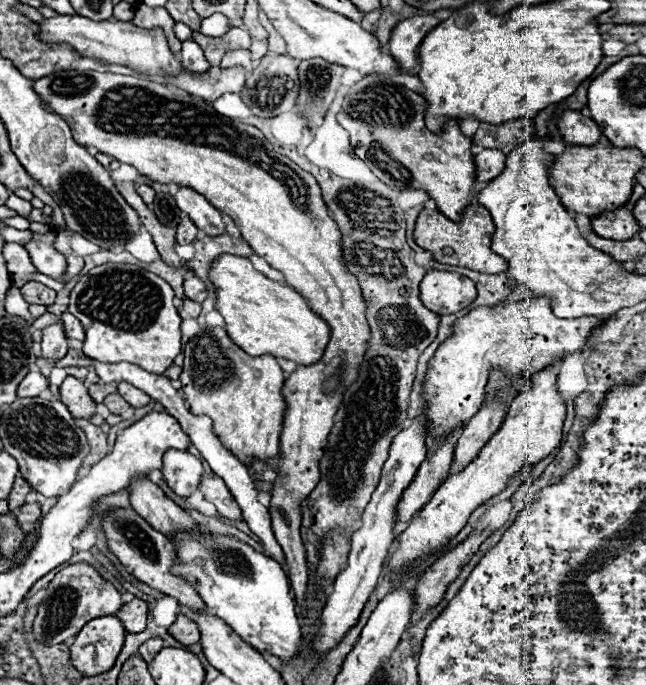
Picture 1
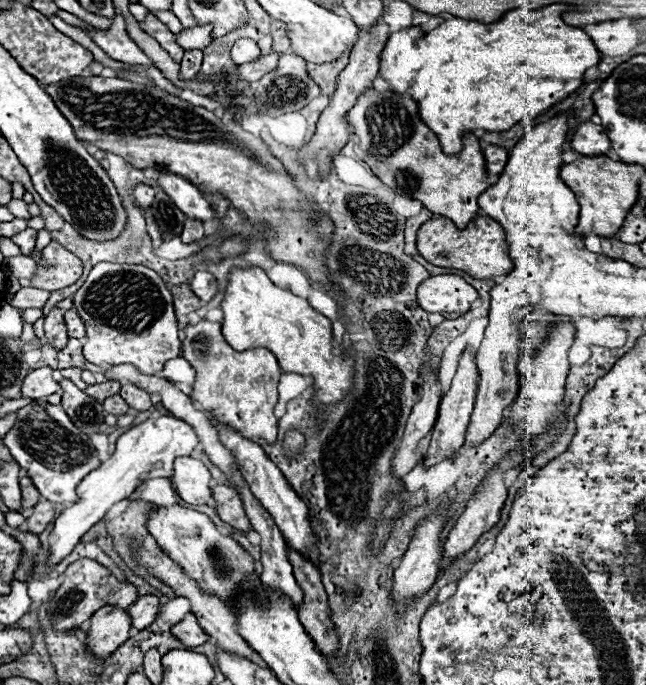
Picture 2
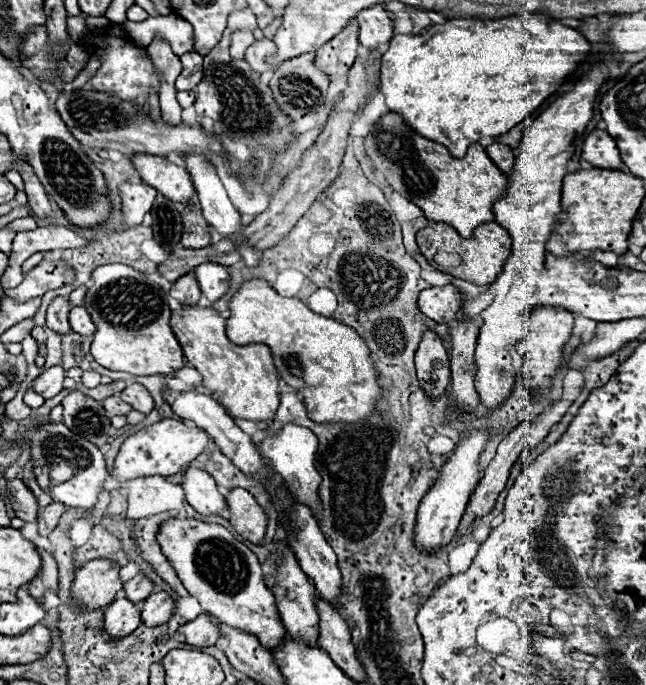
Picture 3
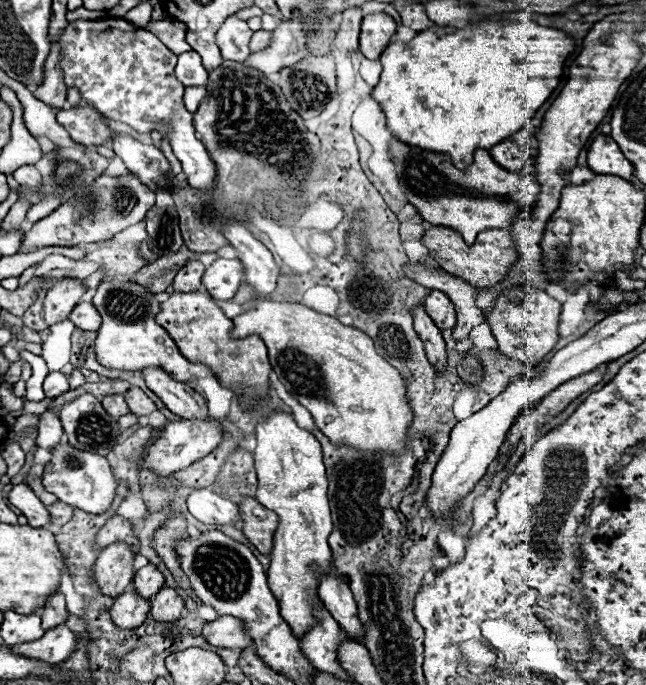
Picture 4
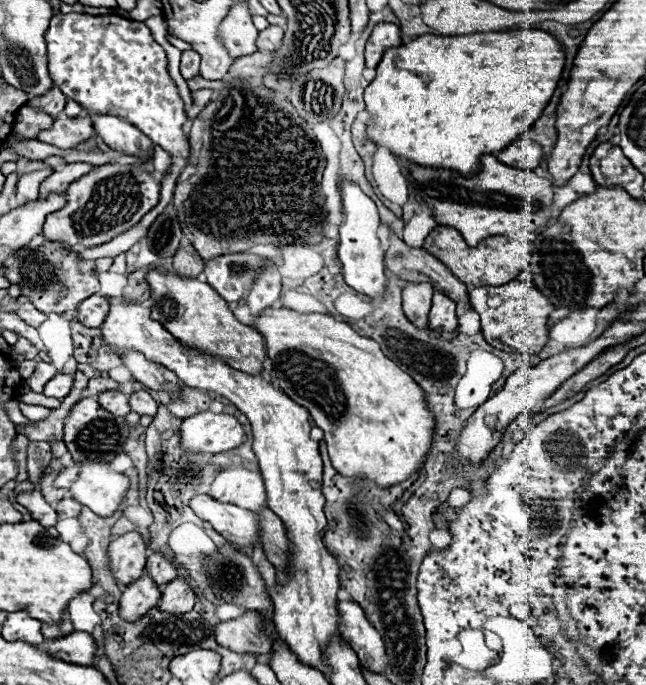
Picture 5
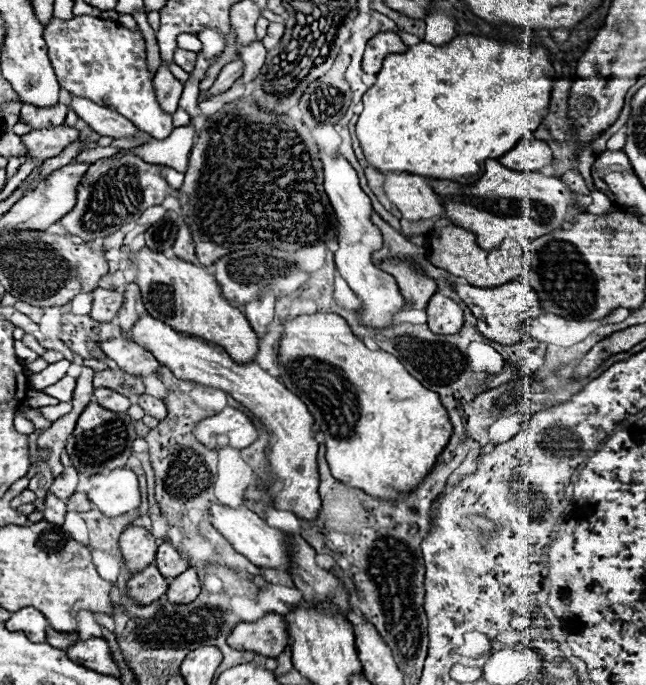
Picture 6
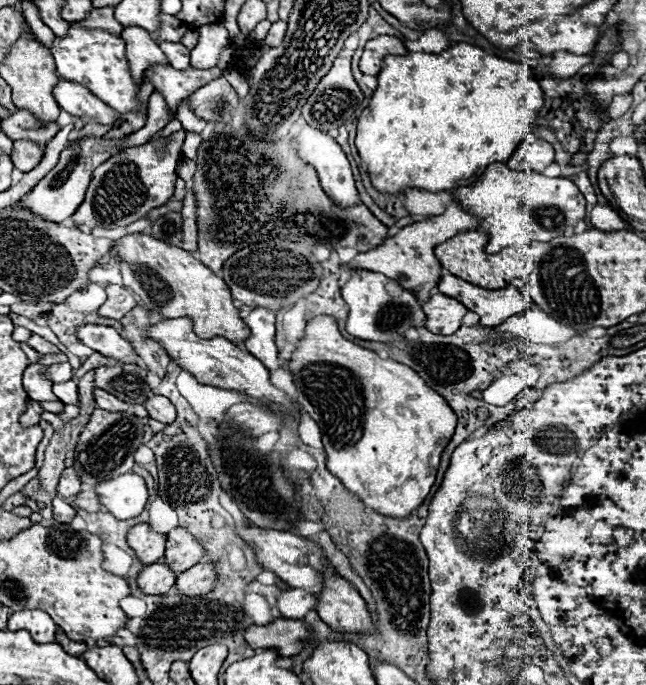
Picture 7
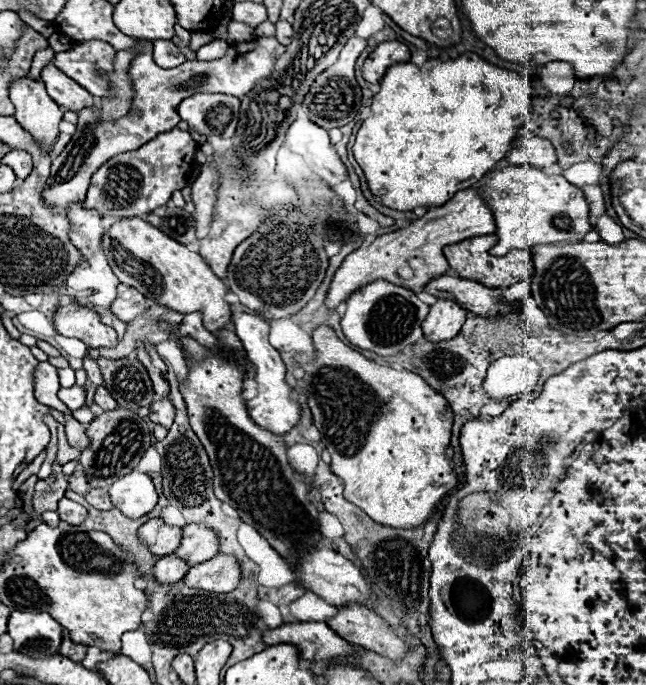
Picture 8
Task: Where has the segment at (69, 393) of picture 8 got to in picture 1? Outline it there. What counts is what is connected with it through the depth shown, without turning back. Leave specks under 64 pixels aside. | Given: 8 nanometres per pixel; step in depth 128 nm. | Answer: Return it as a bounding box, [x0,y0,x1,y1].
[16,372,48,398]

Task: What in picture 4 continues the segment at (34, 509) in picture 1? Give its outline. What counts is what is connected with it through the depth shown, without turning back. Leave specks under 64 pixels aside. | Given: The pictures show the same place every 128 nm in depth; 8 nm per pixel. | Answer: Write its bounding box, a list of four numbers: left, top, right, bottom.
[48,502,74,526]

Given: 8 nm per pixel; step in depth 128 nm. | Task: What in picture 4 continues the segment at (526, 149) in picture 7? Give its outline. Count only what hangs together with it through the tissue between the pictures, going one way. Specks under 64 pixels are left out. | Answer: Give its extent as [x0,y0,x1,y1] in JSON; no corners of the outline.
[488,140,530,172]

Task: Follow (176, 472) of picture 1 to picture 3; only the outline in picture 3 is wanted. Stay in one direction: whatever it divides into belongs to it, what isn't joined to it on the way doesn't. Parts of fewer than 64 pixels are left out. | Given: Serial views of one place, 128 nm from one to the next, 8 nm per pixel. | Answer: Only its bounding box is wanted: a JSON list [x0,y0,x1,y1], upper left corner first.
[182,466,226,514]

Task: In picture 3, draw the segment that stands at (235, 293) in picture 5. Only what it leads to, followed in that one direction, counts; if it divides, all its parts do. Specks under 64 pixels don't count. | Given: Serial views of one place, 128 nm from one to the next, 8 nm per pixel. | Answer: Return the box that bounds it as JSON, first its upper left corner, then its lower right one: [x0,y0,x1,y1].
[194,264,228,302]

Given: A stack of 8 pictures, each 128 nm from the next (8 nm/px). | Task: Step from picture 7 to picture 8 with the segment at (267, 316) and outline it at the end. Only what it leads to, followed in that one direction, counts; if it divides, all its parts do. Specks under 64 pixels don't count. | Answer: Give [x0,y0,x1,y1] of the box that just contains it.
[232,312,300,434]

